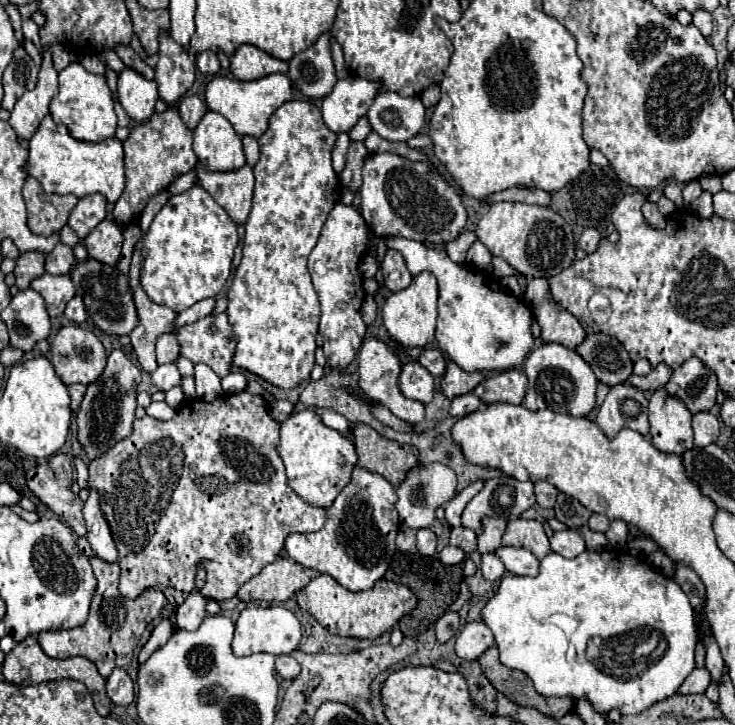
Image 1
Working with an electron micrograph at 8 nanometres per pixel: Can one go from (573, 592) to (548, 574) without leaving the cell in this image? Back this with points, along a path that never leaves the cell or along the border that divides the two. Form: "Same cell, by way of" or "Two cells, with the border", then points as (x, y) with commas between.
Same cell, by way of (561, 586)

